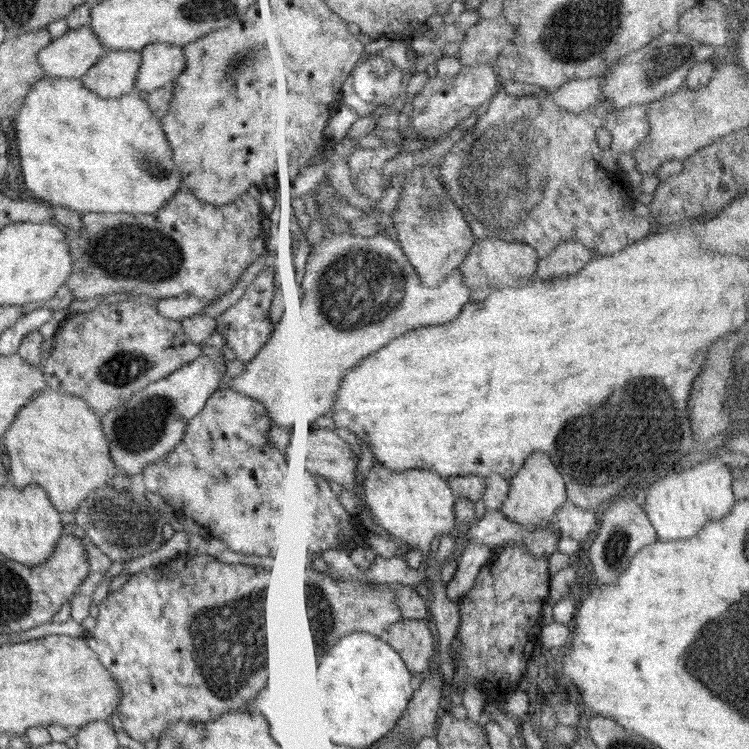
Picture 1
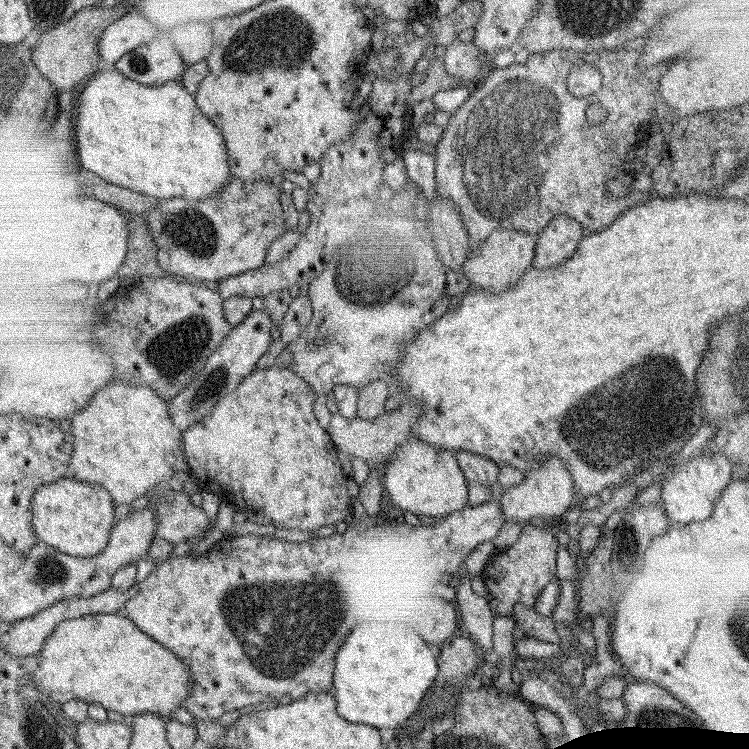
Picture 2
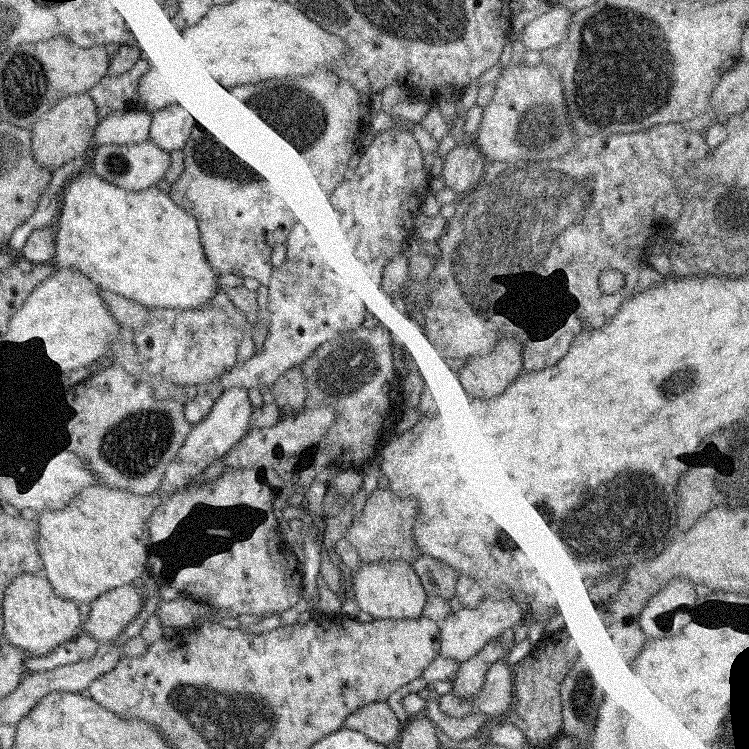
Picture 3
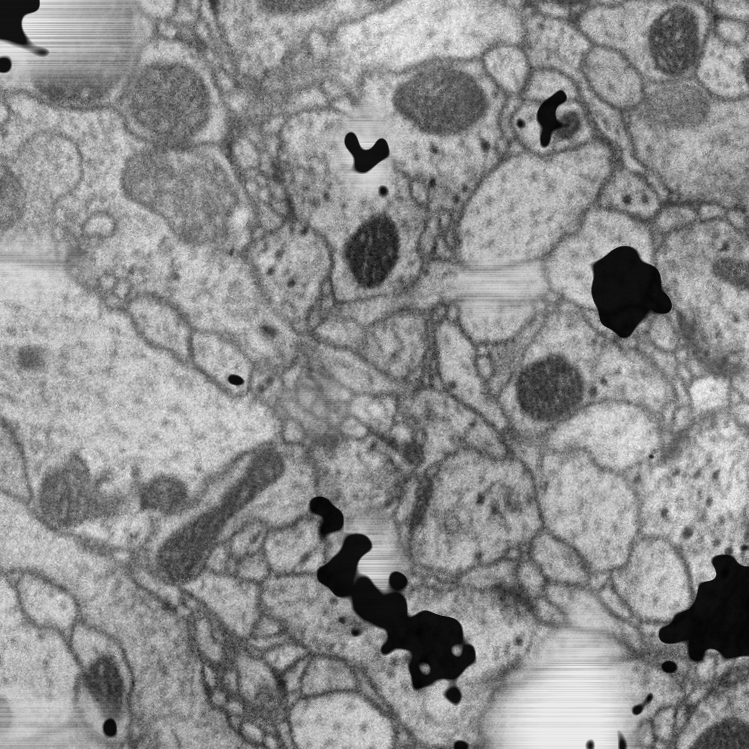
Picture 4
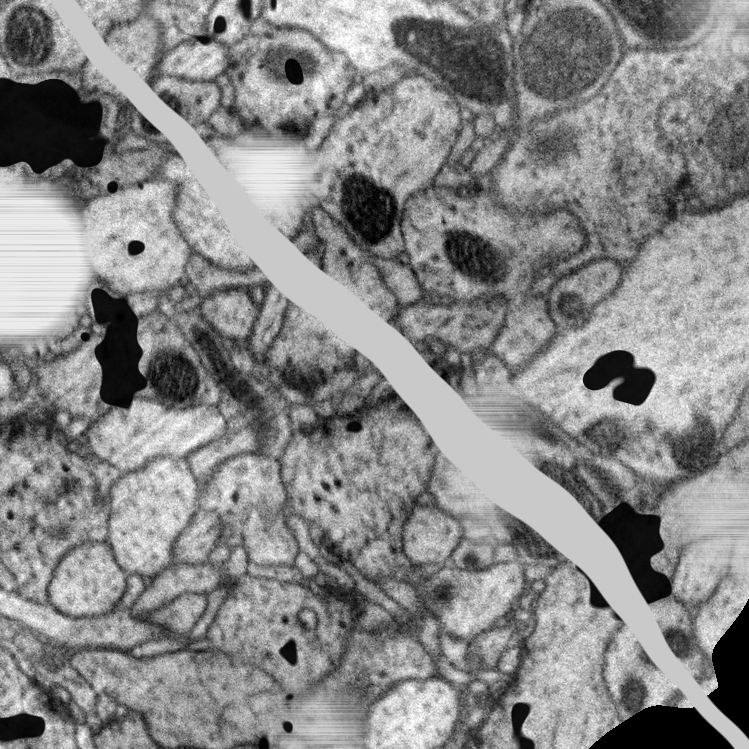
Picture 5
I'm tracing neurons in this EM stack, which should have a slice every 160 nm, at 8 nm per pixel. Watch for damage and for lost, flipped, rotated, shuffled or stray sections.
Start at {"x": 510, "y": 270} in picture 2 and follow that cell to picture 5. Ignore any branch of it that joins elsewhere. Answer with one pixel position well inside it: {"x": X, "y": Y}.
{"x": 527, "y": 331}

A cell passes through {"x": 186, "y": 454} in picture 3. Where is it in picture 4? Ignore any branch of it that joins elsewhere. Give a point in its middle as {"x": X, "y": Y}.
{"x": 455, "y": 353}

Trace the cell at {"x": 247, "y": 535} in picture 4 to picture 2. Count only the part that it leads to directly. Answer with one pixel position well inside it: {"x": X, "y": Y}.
{"x": 477, "y": 468}

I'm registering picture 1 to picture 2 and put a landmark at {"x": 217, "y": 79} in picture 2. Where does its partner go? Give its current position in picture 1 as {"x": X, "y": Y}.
{"x": 196, "y": 100}

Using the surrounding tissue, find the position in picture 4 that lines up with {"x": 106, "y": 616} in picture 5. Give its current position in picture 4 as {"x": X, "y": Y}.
{"x": 628, "y": 628}

